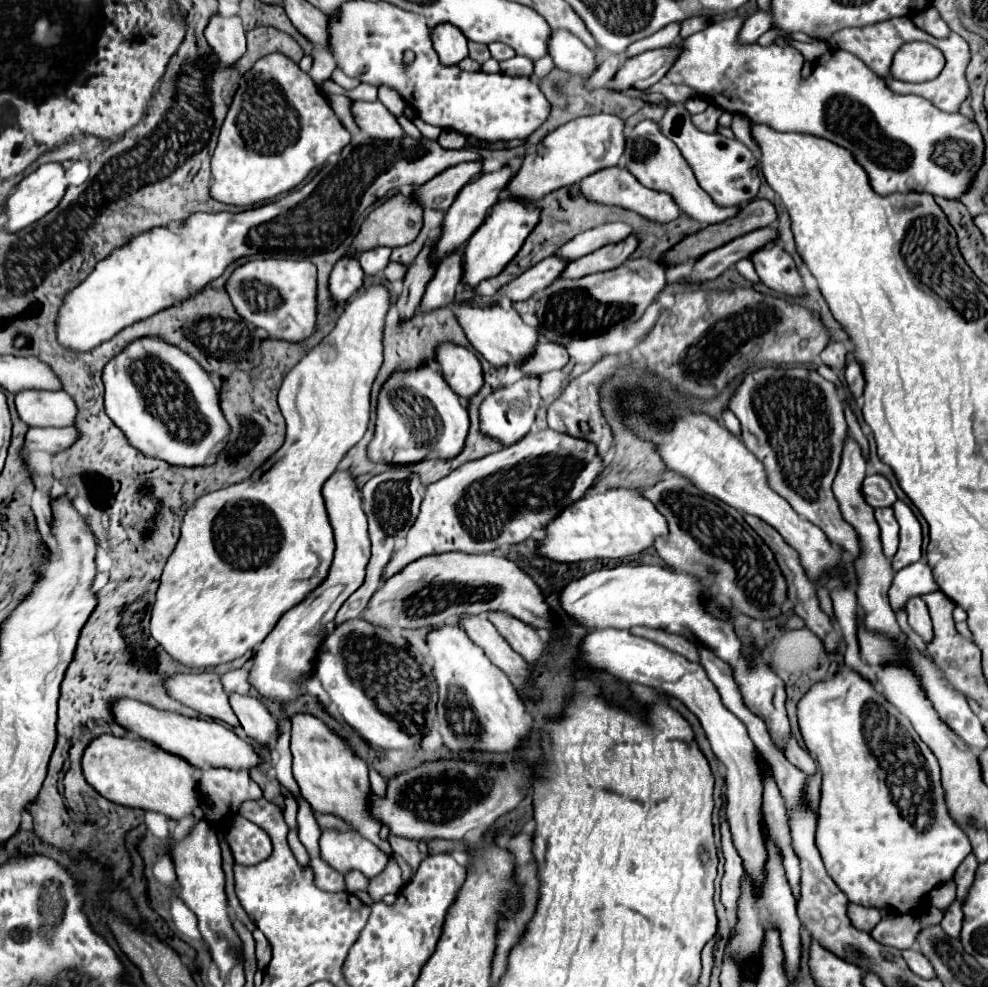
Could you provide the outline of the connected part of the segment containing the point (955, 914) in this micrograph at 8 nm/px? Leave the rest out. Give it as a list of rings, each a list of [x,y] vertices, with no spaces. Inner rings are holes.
[[[955,900],[955,902],[943,912],[941,928],[943,928],[949,936],[959,936],[959,932],[961,932],[961,920],[963,920],[961,904],[959,904],[959,900]]]

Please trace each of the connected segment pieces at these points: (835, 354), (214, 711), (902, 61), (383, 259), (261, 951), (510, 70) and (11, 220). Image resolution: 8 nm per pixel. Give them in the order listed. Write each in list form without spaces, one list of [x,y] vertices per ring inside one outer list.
[[[831,342],[831,344],[821,352],[819,358],[821,358],[823,364],[827,364],[827,366],[831,366],[831,368],[841,366],[841,364],[845,362],[845,358],[847,358],[847,348],[845,348],[845,344],[841,344],[841,342]]]
[[[181,674],[173,676],[173,680],[167,680],[165,686],[169,688],[169,696],[197,710],[201,716],[221,720],[235,728],[239,726],[239,720],[229,706],[229,696],[225,696],[217,674]]]
[[[909,42],[899,48],[891,64],[891,78],[899,78],[905,82],[925,82],[939,76],[945,66],[945,58],[941,52],[925,42]]]
[[[373,248],[369,252],[363,252],[359,256],[359,264],[361,264],[365,276],[379,274],[385,268],[385,264],[389,262],[389,254],[391,254],[391,248]]]
[[[255,930],[253,938],[257,942],[257,964],[259,964],[259,970],[265,970],[269,960],[271,960],[271,944],[267,942],[267,938],[263,936],[261,930]]]
[[[515,56],[501,62],[501,72],[507,76],[533,76],[533,60],[525,56]]]
[[[43,164],[35,172],[31,172],[29,176],[25,176],[15,186],[15,192],[5,202],[3,214],[7,216],[7,220],[3,224],[3,230],[5,232],[17,232],[17,230],[33,224],[33,222],[37,222],[39,218],[43,218],[49,210],[53,210],[61,202],[61,198],[65,194],[63,176],[65,176],[65,170],[63,170],[61,164]]]

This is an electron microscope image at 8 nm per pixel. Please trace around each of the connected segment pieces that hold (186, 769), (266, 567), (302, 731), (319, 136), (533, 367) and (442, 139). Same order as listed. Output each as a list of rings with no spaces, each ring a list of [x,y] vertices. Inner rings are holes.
[[[99,736],[83,754],[83,774],[85,780],[111,802],[159,812],[171,820],[181,820],[183,816],[191,816],[203,800],[197,778],[193,776],[195,768],[185,762],[187,760],[181,756],[161,750],[157,744],[143,738]]]
[[[371,284],[363,292],[357,292],[357,296],[345,306],[343,314],[339,316],[337,326],[325,336],[325,340],[321,340],[319,346],[309,350],[307,356],[283,380],[283,386],[279,390],[279,408],[281,408],[283,418],[287,422],[285,444],[261,468],[257,468],[251,474],[249,480],[233,484],[229,488],[209,492],[209,494],[201,496],[193,504],[193,508],[187,510],[183,526],[181,526],[181,538],[177,542],[177,548],[173,550],[173,554],[169,556],[169,560],[165,564],[165,570],[163,570],[163,576],[161,576],[161,586],[157,590],[157,600],[155,600],[153,610],[151,610],[151,636],[159,642],[159,646],[165,652],[169,652],[181,664],[185,664],[189,668],[209,668],[209,666],[219,666],[219,664],[237,660],[245,652],[255,650],[263,642],[263,638],[275,628],[277,620],[287,610],[291,610],[301,600],[305,600],[313,592],[313,588],[317,588],[325,580],[325,574],[329,572],[329,566],[331,566],[331,560],[333,560],[335,542],[333,542],[333,530],[331,530],[331,524],[329,524],[329,518],[327,518],[327,510],[325,510],[321,490],[323,490],[323,484],[329,480],[329,476],[337,470],[337,464],[341,462],[341,458],[363,438],[363,434],[367,430],[371,386],[373,386],[373,382],[377,378],[377,372],[383,364],[383,330],[385,330],[385,316],[389,312],[389,306],[391,306],[391,292],[385,284]]]
[[[297,714],[291,718],[291,752],[293,752],[293,776],[299,784],[301,796],[311,804],[315,812],[333,814],[349,824],[351,830],[359,832],[383,852],[391,856],[391,846],[379,836],[381,822],[371,812],[371,784],[367,764],[355,756],[347,744],[335,736],[321,720],[309,714]]]
[[[267,54],[259,58],[253,68],[239,80],[239,88],[233,96],[233,102],[221,126],[217,148],[211,158],[211,196],[219,202],[235,206],[251,206],[273,200],[279,194],[289,192],[297,184],[301,184],[313,168],[323,166],[331,154],[339,154],[349,142],[351,134],[345,130],[309,74],[305,74],[285,54]]]
[[[543,342],[537,346],[537,352],[533,352],[533,360],[525,360],[525,364],[521,364],[521,370],[525,374],[541,376],[551,370],[561,370],[567,362],[569,362],[569,352],[563,344]]]
[[[443,130],[441,136],[437,138],[437,142],[443,146],[443,148],[463,148],[467,138],[461,136],[459,132],[449,132],[449,130]]]

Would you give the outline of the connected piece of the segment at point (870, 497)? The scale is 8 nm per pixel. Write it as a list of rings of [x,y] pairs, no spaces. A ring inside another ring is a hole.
[[[879,474],[865,476],[865,480],[863,480],[863,494],[865,494],[865,500],[873,508],[893,506],[897,502],[897,496],[895,496],[891,484],[887,482],[887,478],[883,478]]]

